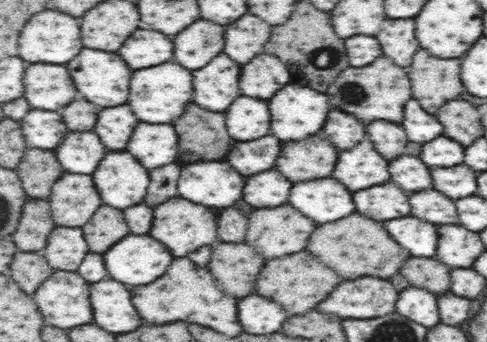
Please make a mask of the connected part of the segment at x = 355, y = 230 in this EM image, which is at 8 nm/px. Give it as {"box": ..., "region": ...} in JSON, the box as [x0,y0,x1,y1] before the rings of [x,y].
{"box":[308,213,410,279],"region":[[[354,213],[342,221],[320,225],[316,233],[308,241],[308,251],[334,269],[342,279],[358,279],[358,277],[380,277],[388,279],[400,271],[404,261],[410,257],[406,249],[402,249],[384,229],[382,223],[370,221],[368,217]]]}

